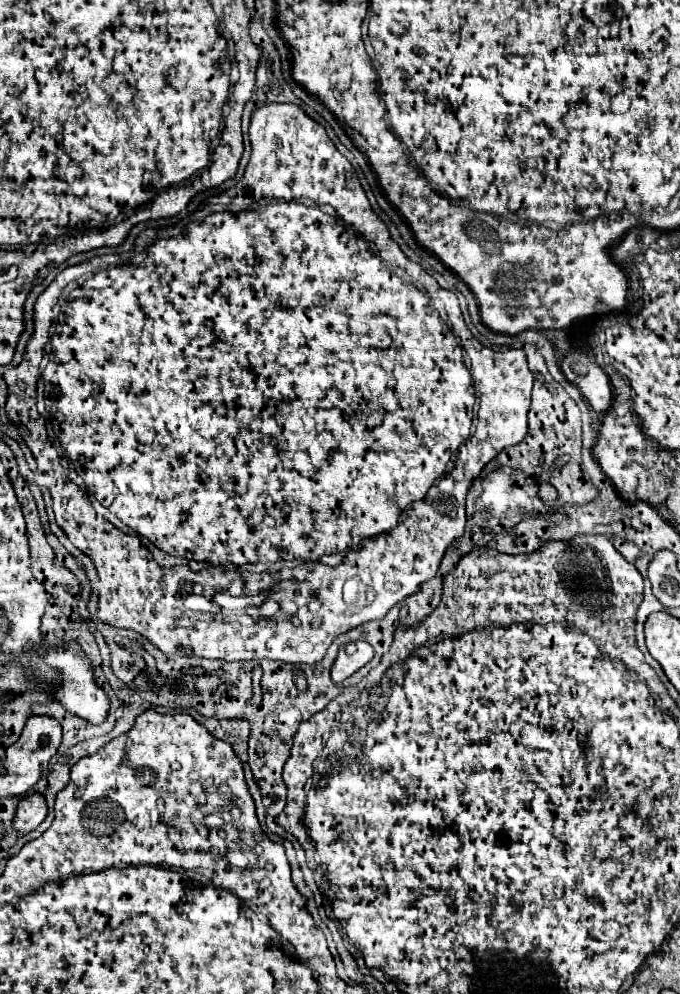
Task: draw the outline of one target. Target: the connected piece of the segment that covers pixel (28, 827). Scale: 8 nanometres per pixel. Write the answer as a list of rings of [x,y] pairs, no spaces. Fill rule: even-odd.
[[[35,792],[35,794],[21,798],[13,826],[17,828],[17,832],[27,834],[27,832],[35,830],[45,820],[45,816],[47,816],[47,802],[45,802],[43,794]]]

